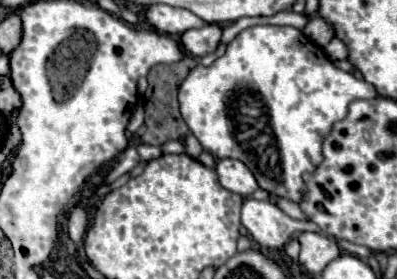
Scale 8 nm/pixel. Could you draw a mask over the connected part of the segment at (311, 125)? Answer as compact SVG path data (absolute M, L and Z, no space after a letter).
M251 26L243 30L221 58L207 68L197 64L179 88L181 116L205 152L215 160L241 160L253 172L259 188L297 204L305 200L307 182L303 174L313 174L323 162L323 140L331 134L333 124L347 116L349 104L361 98L377 98L375 86L337 68L315 42L291 26Z

